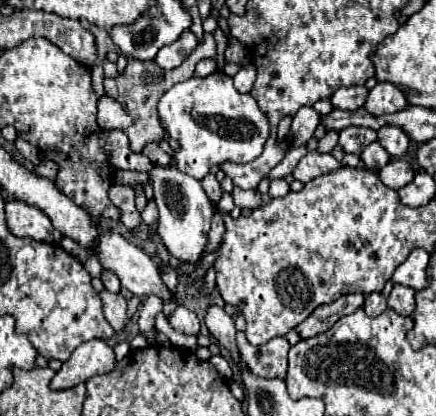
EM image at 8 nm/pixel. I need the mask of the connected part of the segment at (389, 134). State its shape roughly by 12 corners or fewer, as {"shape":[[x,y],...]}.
{"shape":[[397,125],[377,131],[379,143],[391,157],[407,151],[409,137]]}

